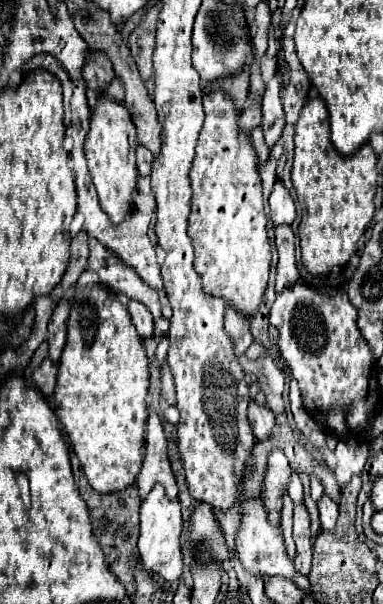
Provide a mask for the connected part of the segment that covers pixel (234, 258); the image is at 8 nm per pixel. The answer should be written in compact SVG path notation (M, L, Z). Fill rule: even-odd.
M222 91L204 95L204 113L206 119L198 137L196 157L190 169L192 211L188 217L188 235L194 245L194 267L202 277L204 293L228 301L242 317L250 319L258 313L258 307L264 301L270 275L270 245L266 235L262 183L248 135L238 133L238 115L232 107L232 101Z

